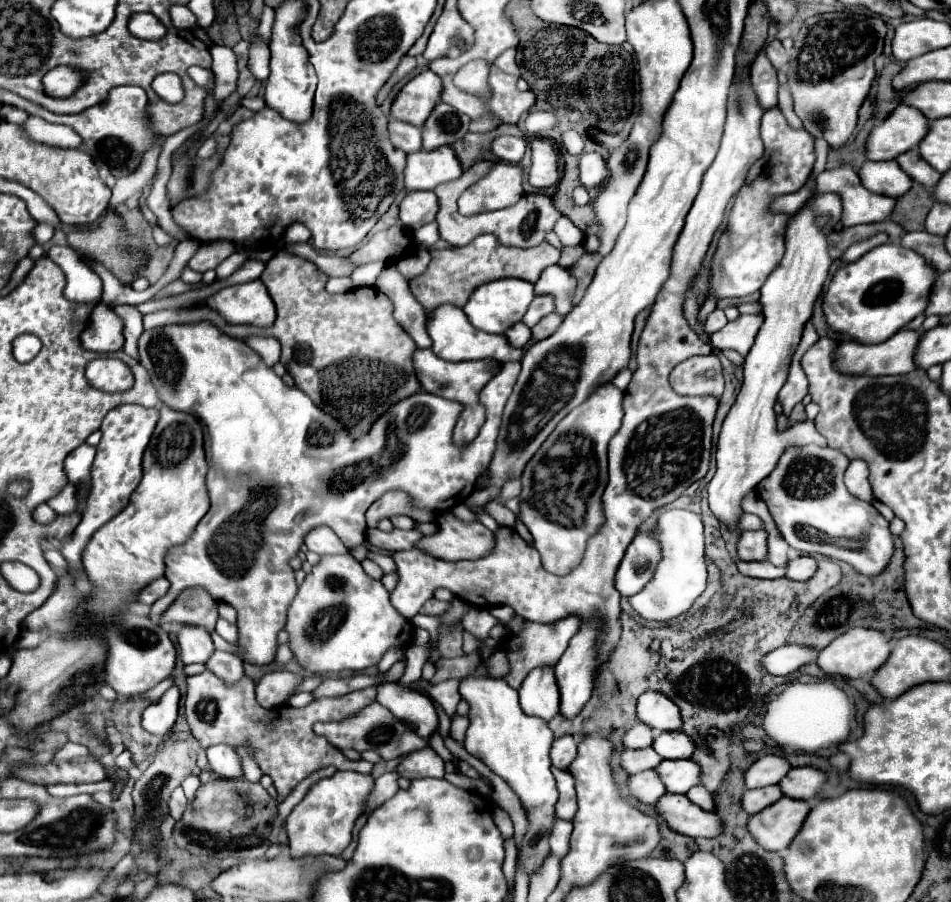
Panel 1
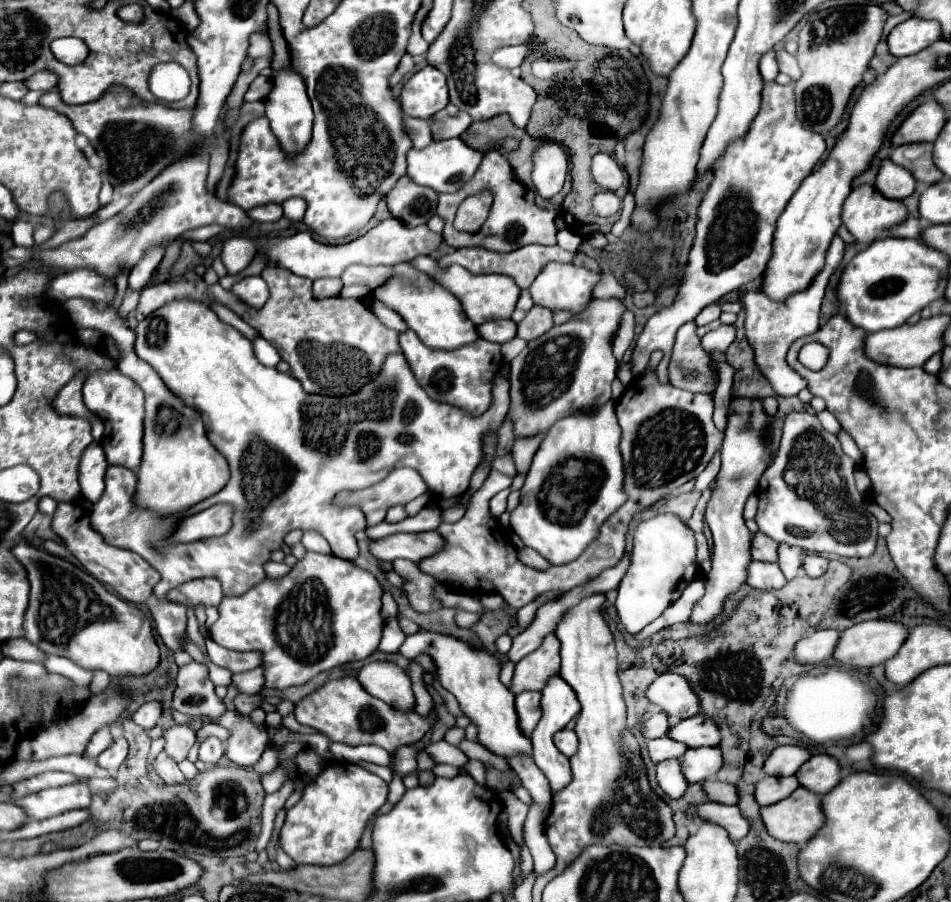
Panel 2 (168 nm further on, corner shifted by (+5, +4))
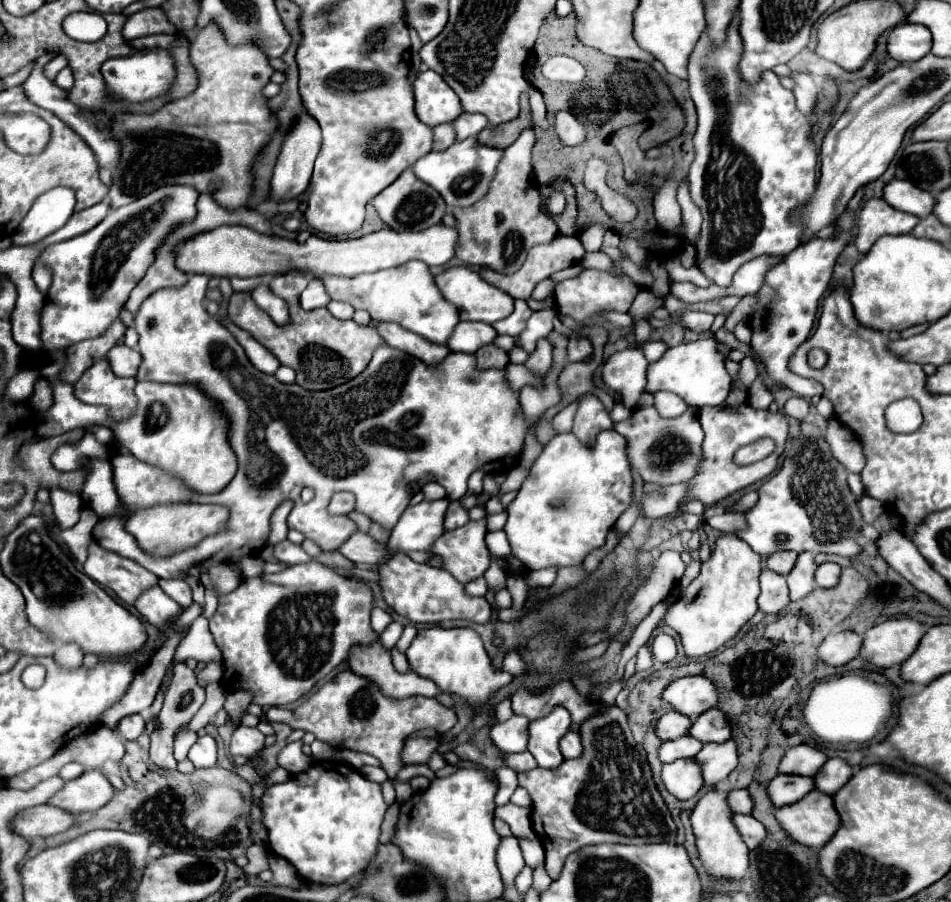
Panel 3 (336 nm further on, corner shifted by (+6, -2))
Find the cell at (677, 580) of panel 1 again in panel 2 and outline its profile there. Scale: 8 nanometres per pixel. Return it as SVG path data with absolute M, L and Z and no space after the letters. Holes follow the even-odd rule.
M659 513L651 519L641 521L633 537L635 545L631 551L631 567L619 585L615 607L625 629L629 633L639 633L681 597L679 593L697 575L699 563L695 533L675 513Z

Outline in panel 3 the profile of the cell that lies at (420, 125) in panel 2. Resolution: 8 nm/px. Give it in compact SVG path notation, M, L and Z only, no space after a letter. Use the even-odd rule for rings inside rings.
M438 125L434 127L434 133L436 133L436 147L434 147L436 151L444 151L458 141L454 125Z

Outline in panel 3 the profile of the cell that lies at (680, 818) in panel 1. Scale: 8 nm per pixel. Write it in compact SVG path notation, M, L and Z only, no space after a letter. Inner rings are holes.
M734 815L734 823L736 823L740 835L744 837L748 849L756 849L764 841L766 827L752 815Z

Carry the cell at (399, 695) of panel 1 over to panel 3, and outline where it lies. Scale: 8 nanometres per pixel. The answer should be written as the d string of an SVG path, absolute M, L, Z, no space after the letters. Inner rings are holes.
M380 639L368 645L354 645L348 653L348 665L354 673L374 679L380 691L394 699L406 699L412 695L436 697L440 691L434 681L416 673L398 673L392 665L390 651L380 643Z

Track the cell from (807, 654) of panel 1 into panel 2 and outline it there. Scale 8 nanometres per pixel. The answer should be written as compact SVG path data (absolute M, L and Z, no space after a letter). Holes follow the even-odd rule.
M833 629L809 631L803 639L795 643L793 661L799 665L817 665L829 659L833 653L833 645L837 643L837 637L839 633Z

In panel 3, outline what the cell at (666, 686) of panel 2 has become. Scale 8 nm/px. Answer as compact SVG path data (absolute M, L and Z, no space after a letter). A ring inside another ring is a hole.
M682 677L666 687L664 701L672 709L696 719L702 711L716 707L718 691L716 685L706 677Z

